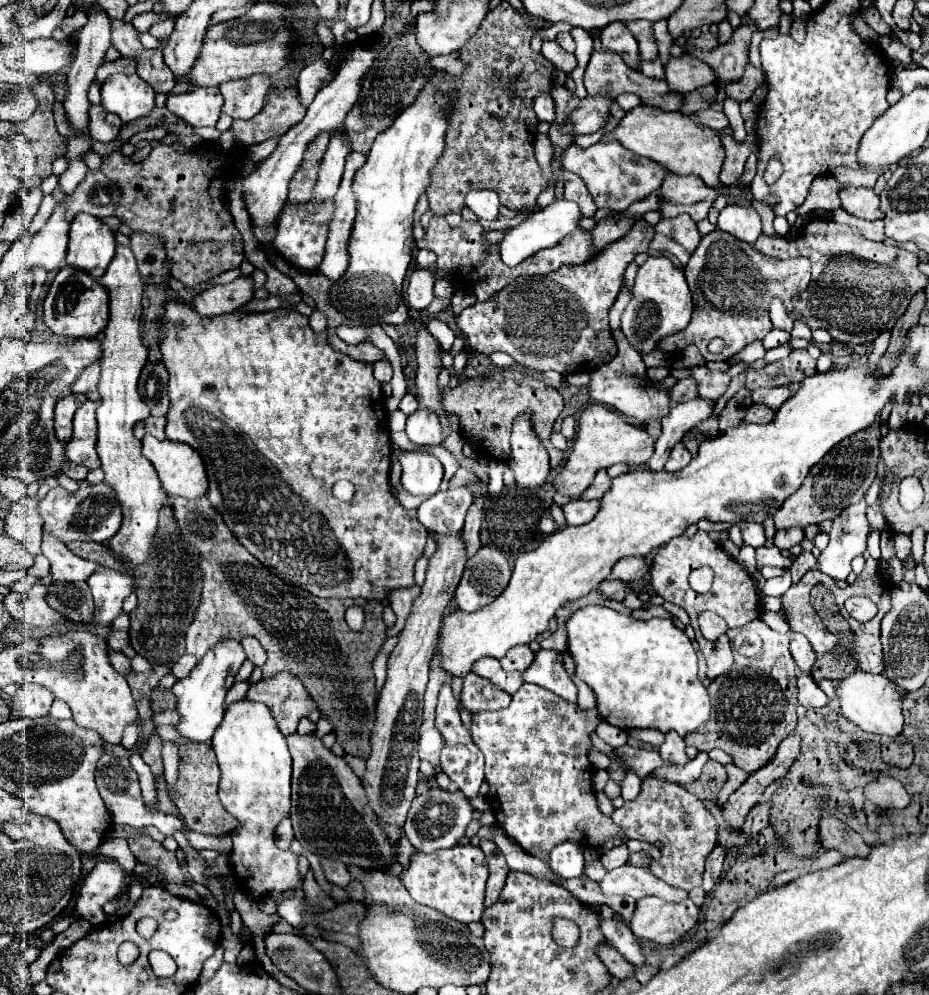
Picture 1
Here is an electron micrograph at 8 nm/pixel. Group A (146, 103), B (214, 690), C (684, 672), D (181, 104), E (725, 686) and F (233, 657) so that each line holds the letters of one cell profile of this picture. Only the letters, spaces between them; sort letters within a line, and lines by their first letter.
A
B F
C
D
E

